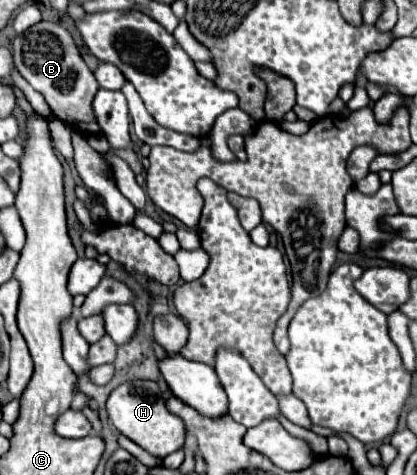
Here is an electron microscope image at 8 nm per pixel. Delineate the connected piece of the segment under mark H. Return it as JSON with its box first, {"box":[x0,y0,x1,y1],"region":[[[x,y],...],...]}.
{"box":[107,381,185,459],"region":[[[129,381],[129,383],[119,385],[109,395],[107,417],[119,433],[123,433],[125,437],[129,437],[131,441],[141,445],[147,453],[151,453],[159,459],[163,459],[169,453],[183,447],[185,425],[177,415],[167,411],[165,397],[163,397],[161,389],[157,387],[157,383],[153,383],[153,381]]]}

